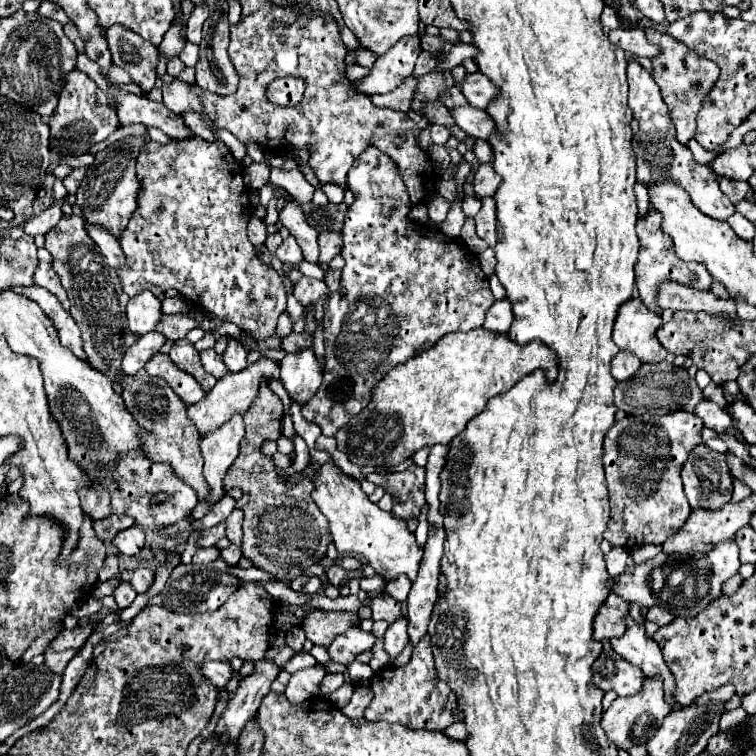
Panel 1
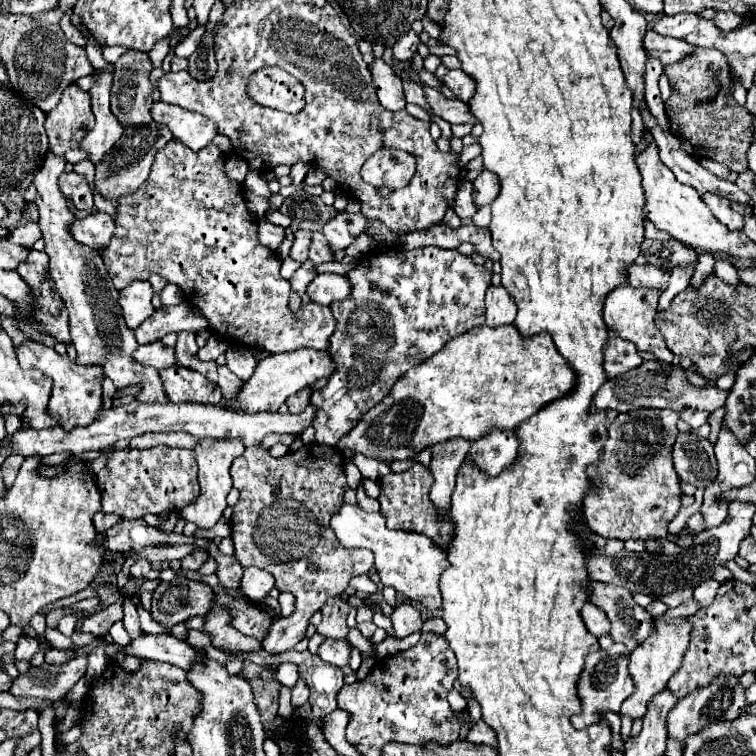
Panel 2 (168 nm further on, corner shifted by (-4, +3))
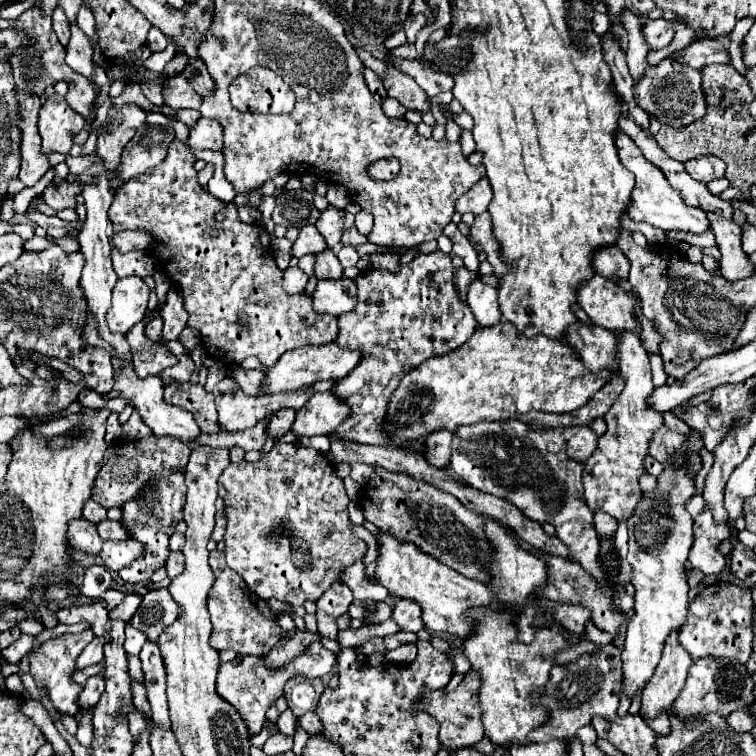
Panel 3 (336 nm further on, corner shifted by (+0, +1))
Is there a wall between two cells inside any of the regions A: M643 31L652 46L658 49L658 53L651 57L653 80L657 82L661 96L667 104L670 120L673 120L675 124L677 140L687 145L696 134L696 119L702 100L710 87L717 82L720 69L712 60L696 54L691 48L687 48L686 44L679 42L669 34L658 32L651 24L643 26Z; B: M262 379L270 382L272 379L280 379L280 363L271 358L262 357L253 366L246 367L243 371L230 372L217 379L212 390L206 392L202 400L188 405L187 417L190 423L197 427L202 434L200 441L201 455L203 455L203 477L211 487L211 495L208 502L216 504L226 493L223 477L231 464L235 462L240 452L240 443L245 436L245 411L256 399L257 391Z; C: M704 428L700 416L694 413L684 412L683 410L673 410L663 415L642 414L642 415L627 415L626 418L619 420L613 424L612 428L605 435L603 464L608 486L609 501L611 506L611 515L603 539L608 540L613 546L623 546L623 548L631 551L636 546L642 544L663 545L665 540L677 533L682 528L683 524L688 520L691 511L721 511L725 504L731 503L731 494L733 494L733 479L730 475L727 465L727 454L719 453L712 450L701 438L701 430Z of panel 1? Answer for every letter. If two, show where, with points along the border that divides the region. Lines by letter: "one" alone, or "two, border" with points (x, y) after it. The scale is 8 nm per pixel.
A: one
B: two, border (243, 415), (235, 412), (214, 431), (207, 435), (202, 435)
C: two, border (703, 443), (699, 443), (688, 454), (680, 471), (685, 499), (692, 510)

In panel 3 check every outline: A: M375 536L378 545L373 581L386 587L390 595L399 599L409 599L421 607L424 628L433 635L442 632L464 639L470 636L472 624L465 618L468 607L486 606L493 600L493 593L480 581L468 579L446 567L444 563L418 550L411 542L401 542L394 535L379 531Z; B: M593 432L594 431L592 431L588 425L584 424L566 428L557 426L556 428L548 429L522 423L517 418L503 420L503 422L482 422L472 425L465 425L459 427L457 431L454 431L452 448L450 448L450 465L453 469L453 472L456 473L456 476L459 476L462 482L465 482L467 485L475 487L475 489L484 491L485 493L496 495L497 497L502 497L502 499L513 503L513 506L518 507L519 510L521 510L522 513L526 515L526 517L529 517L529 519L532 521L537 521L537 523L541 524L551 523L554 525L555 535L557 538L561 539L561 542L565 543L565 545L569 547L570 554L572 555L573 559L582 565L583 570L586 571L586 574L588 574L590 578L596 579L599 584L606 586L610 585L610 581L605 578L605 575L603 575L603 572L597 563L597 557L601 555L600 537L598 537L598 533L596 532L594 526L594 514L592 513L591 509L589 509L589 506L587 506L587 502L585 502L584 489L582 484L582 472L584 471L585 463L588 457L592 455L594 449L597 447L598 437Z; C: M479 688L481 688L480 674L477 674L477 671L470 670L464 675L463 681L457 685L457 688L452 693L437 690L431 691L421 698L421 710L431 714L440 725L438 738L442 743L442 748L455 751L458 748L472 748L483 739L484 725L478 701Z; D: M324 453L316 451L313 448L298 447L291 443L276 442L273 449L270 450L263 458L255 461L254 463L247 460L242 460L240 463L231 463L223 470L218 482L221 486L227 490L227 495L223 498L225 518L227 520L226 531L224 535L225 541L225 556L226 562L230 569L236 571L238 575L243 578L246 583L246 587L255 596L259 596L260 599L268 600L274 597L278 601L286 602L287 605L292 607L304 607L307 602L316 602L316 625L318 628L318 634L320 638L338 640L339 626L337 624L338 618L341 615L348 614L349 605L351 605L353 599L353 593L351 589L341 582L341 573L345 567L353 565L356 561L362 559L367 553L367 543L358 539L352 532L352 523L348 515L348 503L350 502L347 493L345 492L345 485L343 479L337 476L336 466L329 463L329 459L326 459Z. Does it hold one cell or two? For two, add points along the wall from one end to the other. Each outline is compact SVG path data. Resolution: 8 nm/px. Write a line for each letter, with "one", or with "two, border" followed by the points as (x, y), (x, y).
A: one
B: one
C: one
D: two, border (340, 582), (335, 582), (316, 602)

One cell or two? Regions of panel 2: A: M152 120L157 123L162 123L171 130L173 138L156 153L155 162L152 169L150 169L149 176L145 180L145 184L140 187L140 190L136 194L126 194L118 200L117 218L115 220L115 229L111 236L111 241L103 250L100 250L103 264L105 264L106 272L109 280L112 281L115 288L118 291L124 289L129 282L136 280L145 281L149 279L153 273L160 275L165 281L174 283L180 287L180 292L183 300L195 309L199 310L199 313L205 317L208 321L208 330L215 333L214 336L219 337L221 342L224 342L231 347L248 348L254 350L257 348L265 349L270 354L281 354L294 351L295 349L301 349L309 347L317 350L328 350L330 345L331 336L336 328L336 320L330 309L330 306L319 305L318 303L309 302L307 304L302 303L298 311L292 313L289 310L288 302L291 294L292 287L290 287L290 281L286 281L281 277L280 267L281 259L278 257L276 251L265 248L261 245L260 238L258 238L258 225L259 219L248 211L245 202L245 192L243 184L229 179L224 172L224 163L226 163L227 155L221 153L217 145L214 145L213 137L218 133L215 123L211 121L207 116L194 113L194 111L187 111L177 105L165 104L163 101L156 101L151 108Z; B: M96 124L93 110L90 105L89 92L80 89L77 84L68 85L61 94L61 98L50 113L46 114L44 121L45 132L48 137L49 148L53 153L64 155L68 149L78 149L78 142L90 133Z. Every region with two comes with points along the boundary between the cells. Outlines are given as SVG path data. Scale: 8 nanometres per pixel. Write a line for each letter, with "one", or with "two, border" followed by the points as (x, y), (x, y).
A: two, border (175, 139), (177, 138), (196, 151), (211, 142)
B: one

